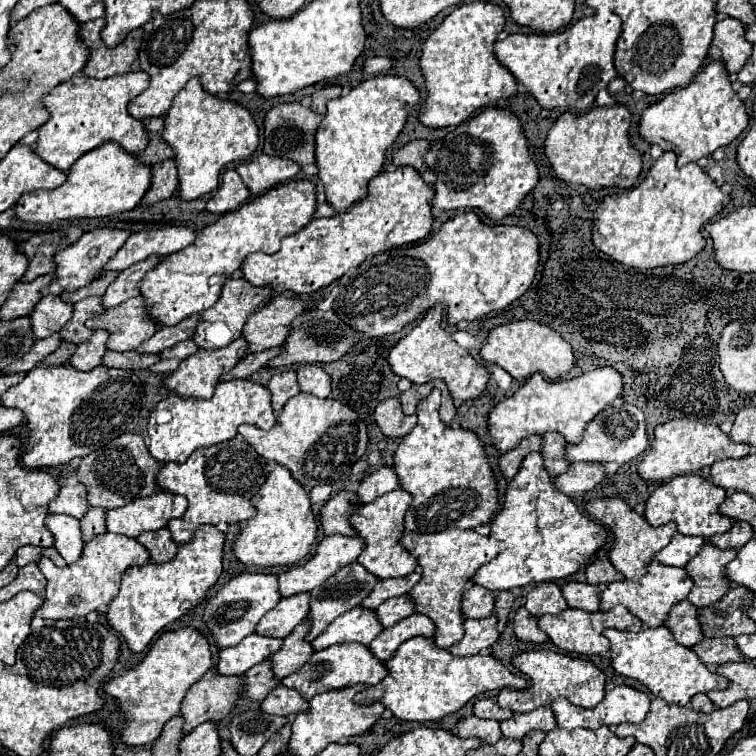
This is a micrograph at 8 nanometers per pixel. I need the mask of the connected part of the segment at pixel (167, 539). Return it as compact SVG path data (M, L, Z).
M167 527L159 529L159 531L149 531L149 533L141 533L141 537L137 537L139 543L143 543L149 553L151 553L151 561L155 563L165 563L175 559L177 555L177 543L171 539L171 533Z

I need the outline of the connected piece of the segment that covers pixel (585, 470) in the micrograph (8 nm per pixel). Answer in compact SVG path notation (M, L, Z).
M573 463L569 471L555 477L557 489L563 489L567 495L577 495L595 489L607 477L603 463Z

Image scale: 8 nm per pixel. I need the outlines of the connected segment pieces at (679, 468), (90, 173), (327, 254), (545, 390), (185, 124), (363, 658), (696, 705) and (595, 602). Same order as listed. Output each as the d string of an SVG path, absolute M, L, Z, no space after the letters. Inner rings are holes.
M667 421L665 425L659 425L655 429L655 439L651 443L649 453L639 463L639 475L647 481L669 481L677 475L685 473L697 473L699 469L713 465L719 459L739 459L749 455L747 443L733 443L717 425L703 425L697 421Z
M107 141L79 157L69 169L69 179L57 189L37 189L17 201L17 219L33 223L51 223L69 217L109 217L139 205L151 185L151 165L129 155L117 141Z
M413 167L385 171L369 181L369 195L365 199L333 217L311 221L309 227L285 237L281 249L273 255L251 253L243 261L241 271L253 285L273 285L277 291L289 289L295 293L313 293L337 281L367 257L425 239L433 227L433 193L435 187L427 185L421 173Z
M601 367L583 373L575 379L555 383L545 379L541 373L535 373L515 395L503 399L489 413L489 431L493 445L505 453L515 449L525 437L533 433L543 435L547 431L557 431L567 439L567 443L577 445L583 437L587 423L593 421L593 417L597 417L597 413L609 407L615 399L619 399L621 393L623 393L623 375L613 367Z
M193 77L173 99L165 117L163 139L173 147L179 169L179 195L181 199L197 199L211 193L219 185L219 171L235 161L249 159L259 145L259 127L251 113L229 99L207 93Z
M341 643L341 645L331 645L329 649L313 653L313 657L295 673L287 675L283 679L285 687L293 687L299 691L305 699L313 699L319 693L331 691L331 689L341 689L341 687L351 687L355 683L365 683L365 685L377 685L379 681L385 679L385 673L389 669L385 667L383 661L379 661L369 647L361 643Z
M695 695L693 697L693 701L691 701L691 707L695 709L695 711L701 711L701 713L711 713L713 709L715 709L715 705L711 703L711 699L707 697L707 695Z
M569 581L561 587L561 593L565 595L565 601L569 607L577 607L583 611L599 611L601 603L601 587L591 583L575 583Z

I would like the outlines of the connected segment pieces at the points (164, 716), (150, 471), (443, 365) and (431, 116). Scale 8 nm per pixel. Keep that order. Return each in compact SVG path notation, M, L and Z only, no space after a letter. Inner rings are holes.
M183 627L175 631L165 631L155 641L143 663L107 681L103 689L119 701L121 709L127 713L129 719L127 727L121 733L123 743L135 747L151 745L161 735L163 725L179 713L181 701L189 687L197 683L211 667L213 657L211 643L207 641L207 637L195 627Z
M123 433L105 447L85 455L77 467L77 477L81 483L87 485L87 499L91 507L103 507L103 509L117 509L107 505L127 505L131 499L137 497L149 497L157 491L161 491L157 483L157 475L161 471L163 463L153 459L149 455L149 449L141 435L135 433Z
M435 305L433 309L429 309L425 313L425 317L391 349L389 365L391 365L393 373L397 373L399 377L405 377L413 383L445 379L455 401L473 399L485 389L491 375L485 365L481 365L467 349L463 349L459 343L453 341L451 333L445 329L443 321L445 321L445 309L441 305Z
M467 3L457 7L429 35L421 55L421 69L427 75L427 101L419 121L429 127L449 127L467 121L475 111L517 93L515 75L499 63L493 45L505 27L505 11L493 3Z

